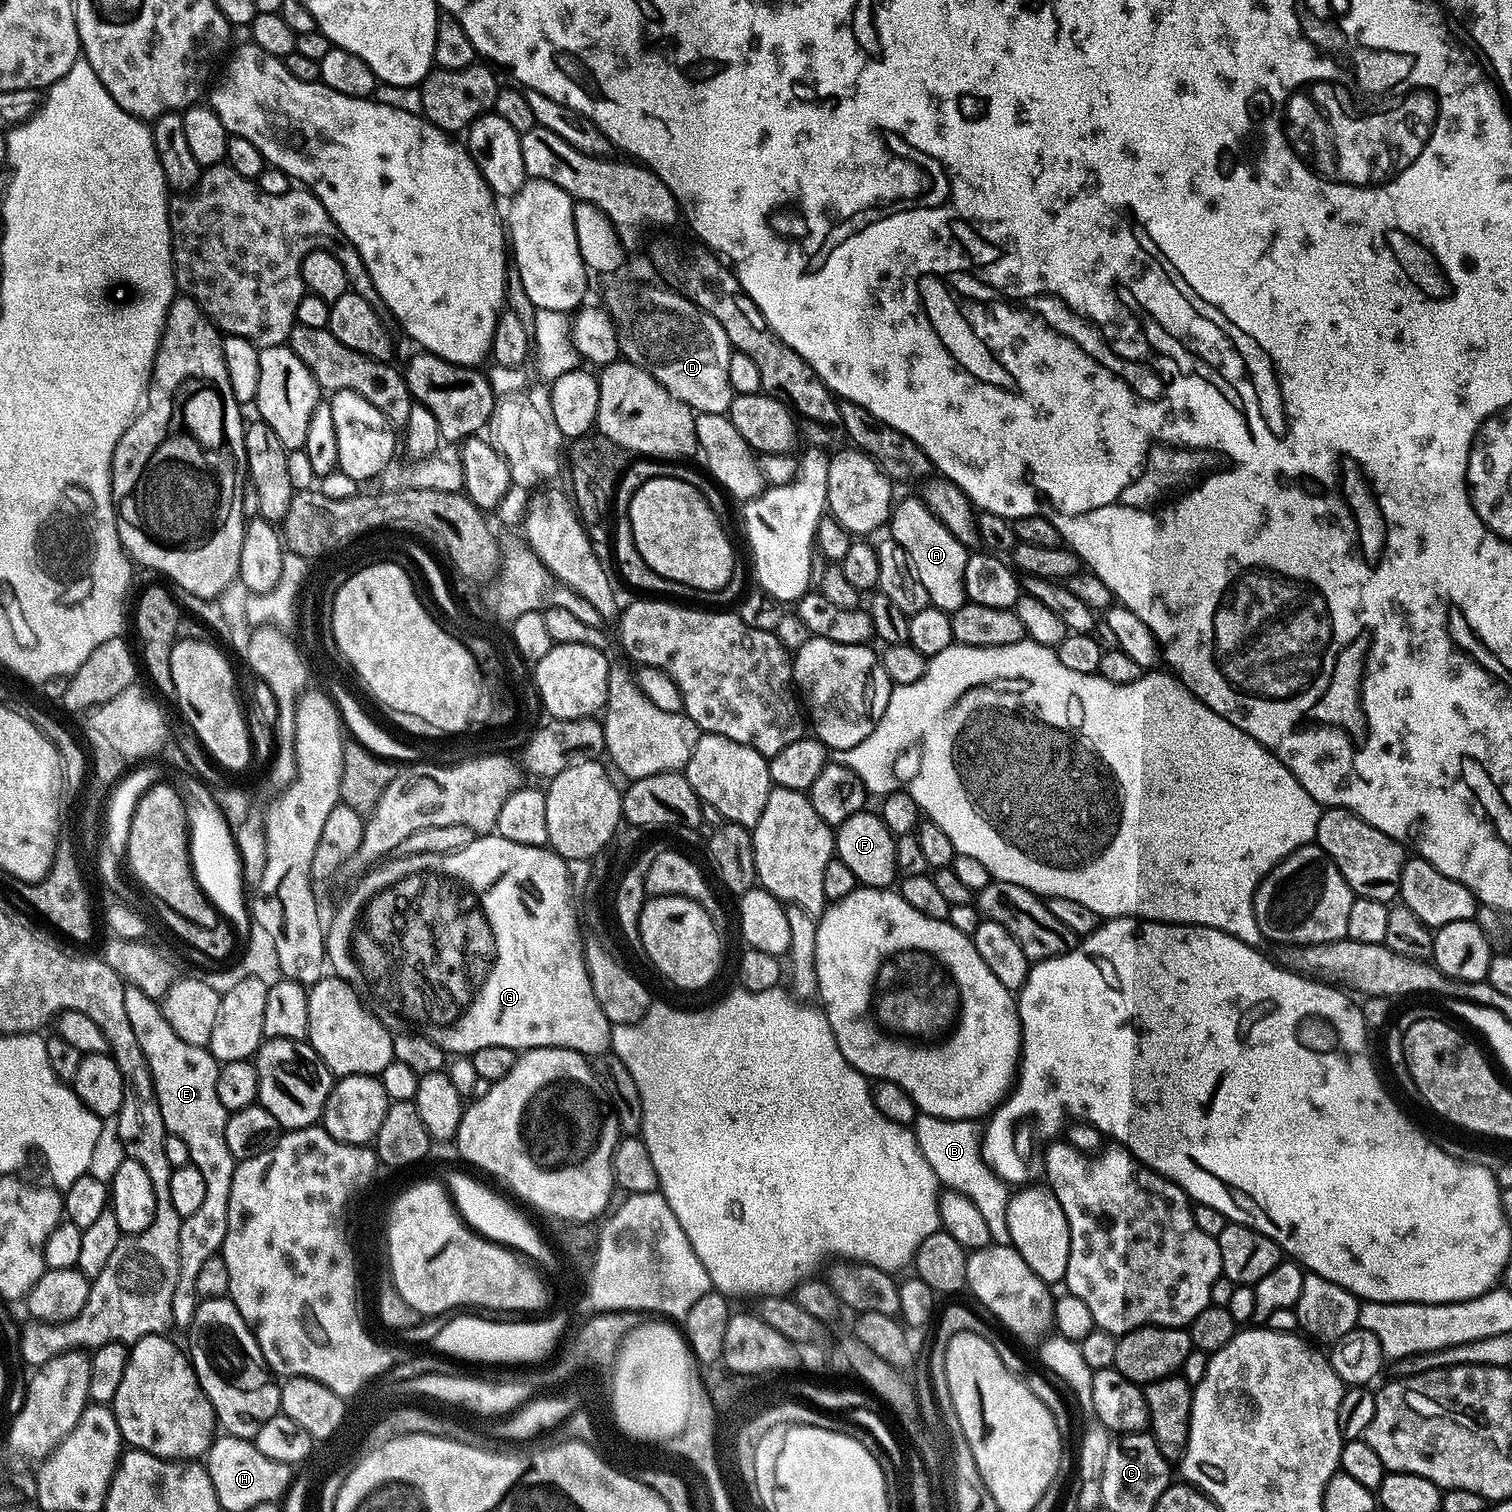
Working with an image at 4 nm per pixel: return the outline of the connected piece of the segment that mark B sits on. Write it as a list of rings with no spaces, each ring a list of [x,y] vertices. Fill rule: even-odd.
[[[920,1114],[914,1121],[914,1131],[922,1158],[930,1162],[930,1170],[934,1170],[937,1181],[945,1189],[966,1194],[974,1202],[974,1206],[978,1206],[982,1213],[982,1222],[986,1222],[986,1227],[990,1230],[993,1244],[1011,1244],[1010,1226],[1006,1222],[1010,1188],[992,1173],[980,1154],[982,1132],[977,1121],[951,1120]]]

